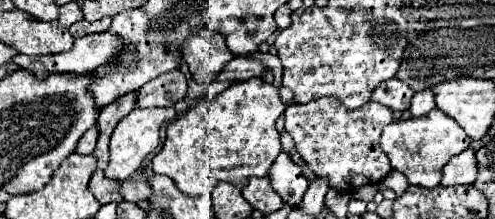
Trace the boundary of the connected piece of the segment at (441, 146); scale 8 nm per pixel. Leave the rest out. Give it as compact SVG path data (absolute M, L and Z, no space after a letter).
M430 110L430 114L422 118L408 118L392 122L384 128L380 136L380 146L388 154L392 168L406 174L410 184L434 188L440 184L442 178L442 166L456 154L464 152L470 144L470 138L466 132L454 122L450 116L446 116L442 110Z

